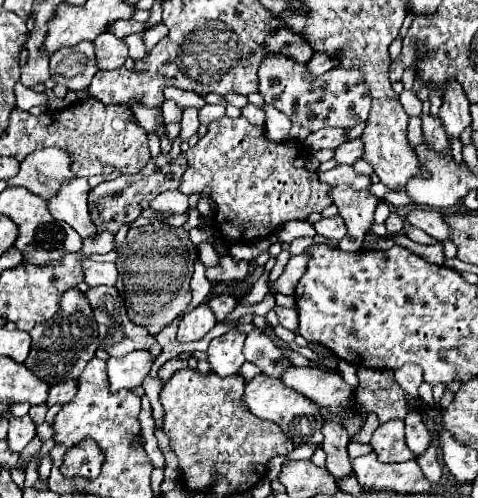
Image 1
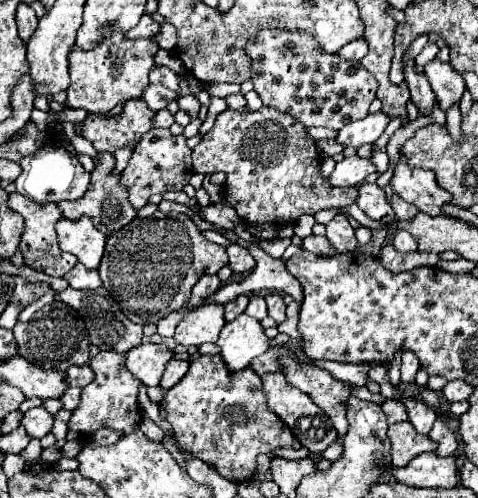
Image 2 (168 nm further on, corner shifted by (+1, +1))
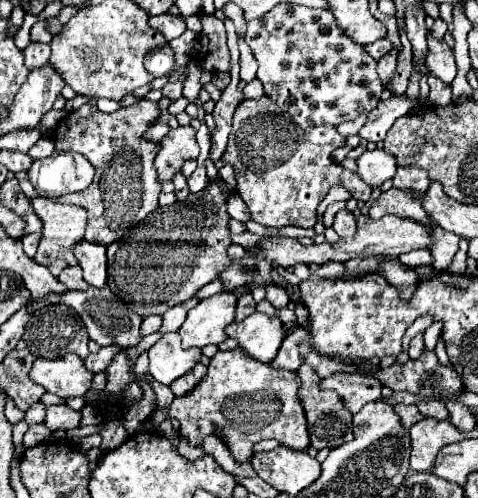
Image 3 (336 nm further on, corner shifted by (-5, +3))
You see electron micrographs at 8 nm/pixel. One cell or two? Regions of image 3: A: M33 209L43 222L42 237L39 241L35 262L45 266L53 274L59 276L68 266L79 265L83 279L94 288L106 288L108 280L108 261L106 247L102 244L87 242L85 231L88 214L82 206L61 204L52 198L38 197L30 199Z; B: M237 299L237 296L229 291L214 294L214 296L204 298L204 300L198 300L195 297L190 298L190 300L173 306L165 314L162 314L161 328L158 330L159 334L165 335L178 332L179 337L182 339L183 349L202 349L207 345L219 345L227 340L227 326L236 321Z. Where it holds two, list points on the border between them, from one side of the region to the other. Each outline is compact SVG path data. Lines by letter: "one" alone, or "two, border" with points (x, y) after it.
A: two, border (84, 239), (79, 241), (73, 248), (78, 264)
B: two, border (198, 300), (186, 313), (178, 331)

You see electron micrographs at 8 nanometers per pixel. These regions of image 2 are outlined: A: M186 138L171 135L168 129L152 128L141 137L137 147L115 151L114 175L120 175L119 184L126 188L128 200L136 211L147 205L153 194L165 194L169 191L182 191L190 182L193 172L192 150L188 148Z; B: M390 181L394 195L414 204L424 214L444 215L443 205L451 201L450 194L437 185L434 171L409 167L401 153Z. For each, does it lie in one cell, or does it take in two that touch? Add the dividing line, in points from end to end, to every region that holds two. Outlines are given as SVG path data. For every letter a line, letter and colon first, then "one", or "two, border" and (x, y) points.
A: two, border (133, 149), (128, 162), (120, 175)
B: one

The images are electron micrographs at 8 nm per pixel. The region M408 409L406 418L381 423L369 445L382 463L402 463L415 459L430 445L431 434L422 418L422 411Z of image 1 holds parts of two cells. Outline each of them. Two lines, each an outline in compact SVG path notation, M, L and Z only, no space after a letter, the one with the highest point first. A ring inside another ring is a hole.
M412 408L408 409L405 422L405 440L408 447L419 457L421 453L424 453L427 445L430 445L431 434L424 423L422 418L422 411L415 408L416 411L412 411Z
M404 420L381 423L374 431L369 445L382 463L402 463L417 458L406 443Z

